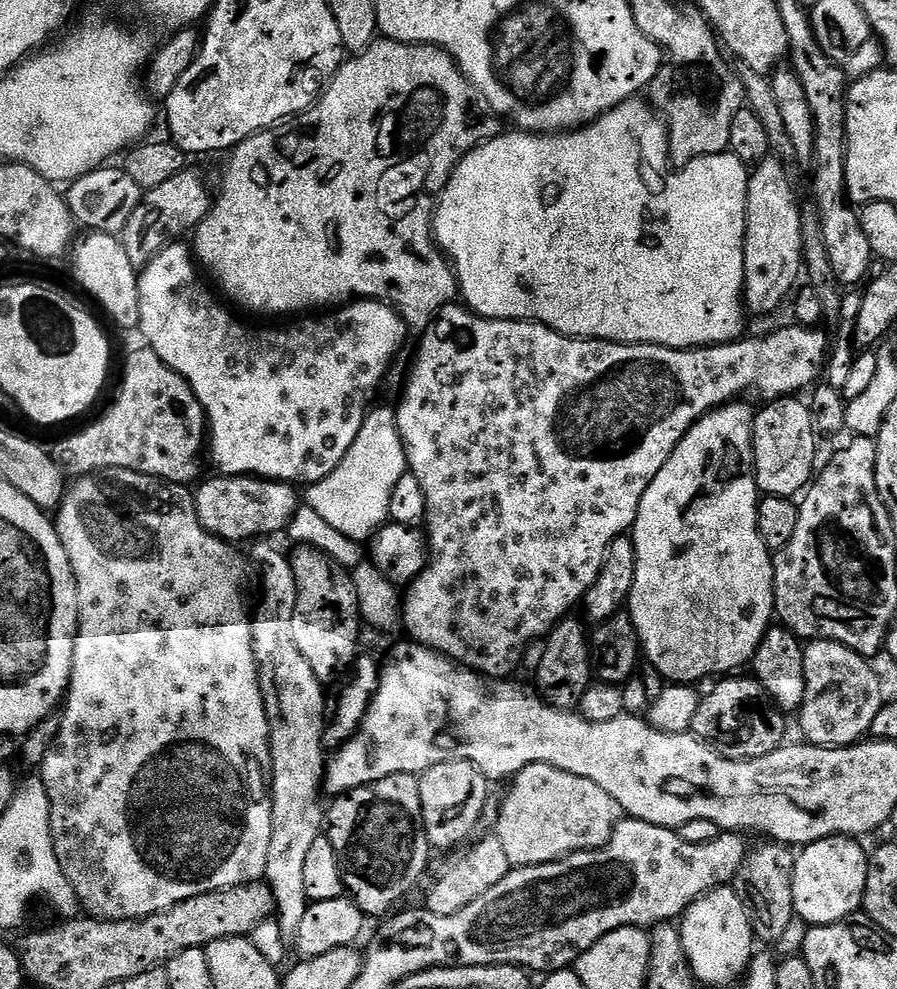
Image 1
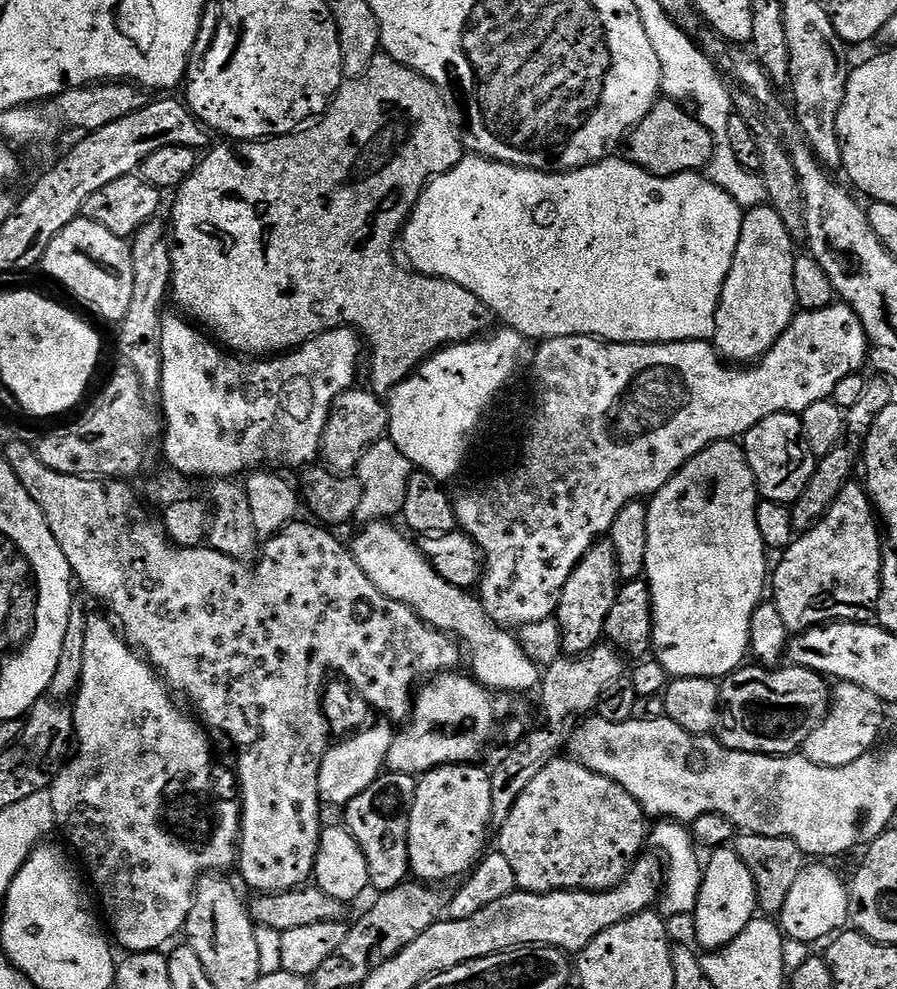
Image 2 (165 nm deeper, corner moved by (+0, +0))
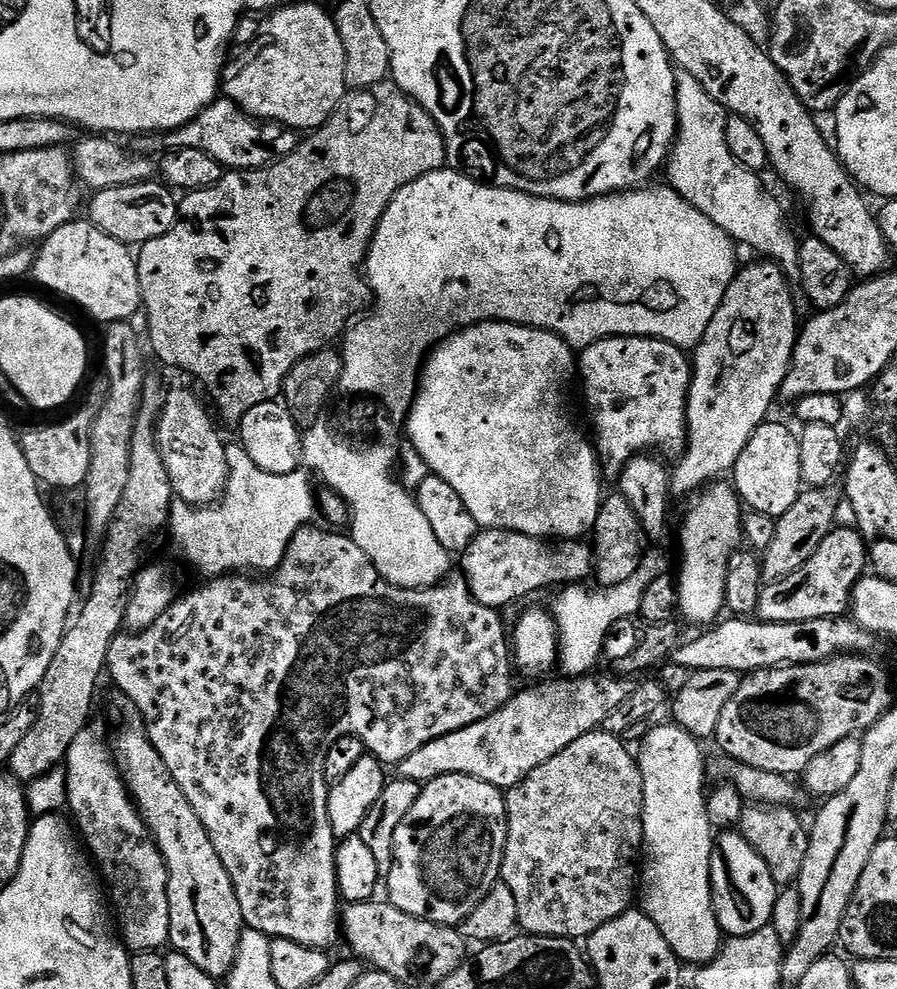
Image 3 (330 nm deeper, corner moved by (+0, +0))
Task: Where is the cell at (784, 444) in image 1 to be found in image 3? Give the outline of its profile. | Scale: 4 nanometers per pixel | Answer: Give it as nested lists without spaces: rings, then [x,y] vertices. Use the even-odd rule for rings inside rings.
[[[765,422],[754,430],[734,469],[736,495],[751,511],[779,518],[798,502],[803,485],[802,454],[797,433],[784,424]]]

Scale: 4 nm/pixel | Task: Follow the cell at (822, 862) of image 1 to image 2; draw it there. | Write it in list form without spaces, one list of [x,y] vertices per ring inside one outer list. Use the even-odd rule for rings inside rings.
[[[812,862],[806,864],[798,874],[793,889],[780,911],[778,924],[789,941],[802,944],[825,940],[848,924],[849,894],[847,883],[824,862]]]

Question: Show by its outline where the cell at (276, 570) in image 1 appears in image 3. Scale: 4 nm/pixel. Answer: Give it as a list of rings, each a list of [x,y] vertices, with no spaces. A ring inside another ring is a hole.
[[[176,388],[164,398],[164,408],[160,411],[160,419],[156,421],[156,449],[166,462],[166,474],[170,474],[172,490],[177,501],[193,506],[211,506],[223,497],[228,486],[228,463],[226,454],[229,449],[220,441],[220,432],[212,425],[204,404],[192,392],[184,388]]]

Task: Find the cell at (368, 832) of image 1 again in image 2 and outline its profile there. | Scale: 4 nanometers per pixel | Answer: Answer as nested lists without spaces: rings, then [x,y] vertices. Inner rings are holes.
[[[385,771],[343,809],[342,823],[362,846],[362,854],[366,854],[368,883],[377,893],[394,890],[394,886],[409,879],[408,823],[417,783],[417,777],[410,774]]]

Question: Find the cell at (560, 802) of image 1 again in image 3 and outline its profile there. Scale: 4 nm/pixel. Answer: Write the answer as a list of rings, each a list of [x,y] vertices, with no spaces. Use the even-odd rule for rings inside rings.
[[[597,730],[582,734],[578,742],[570,742],[562,754],[554,754],[550,762],[538,766],[518,786],[507,789],[506,815],[508,818],[508,837],[504,847],[504,857],[500,867],[503,884],[510,886],[514,899],[518,901],[519,927],[530,936],[562,936],[566,940],[579,941],[594,935],[606,922],[618,918],[633,907],[638,896],[638,861],[644,847],[644,783],[637,757],[624,745],[621,737],[613,732]]]

